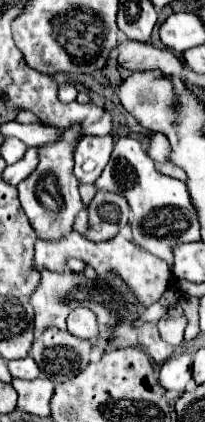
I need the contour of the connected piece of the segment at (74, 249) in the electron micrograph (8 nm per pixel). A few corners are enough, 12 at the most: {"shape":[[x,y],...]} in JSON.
{"shape":[[76,231],[38,239],[34,269],[64,273],[80,257],[120,277],[142,307],[168,291],[168,263],[116,235],[94,243]]}

